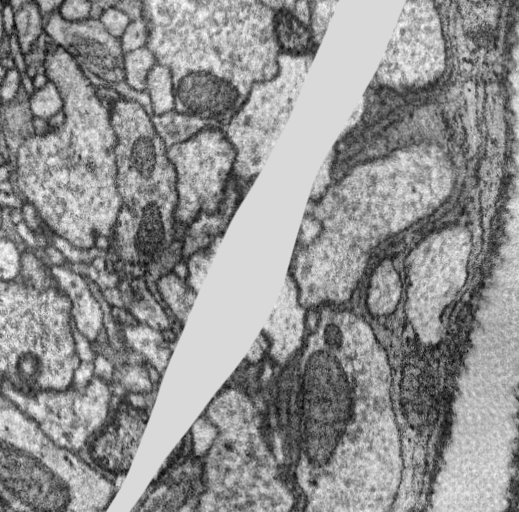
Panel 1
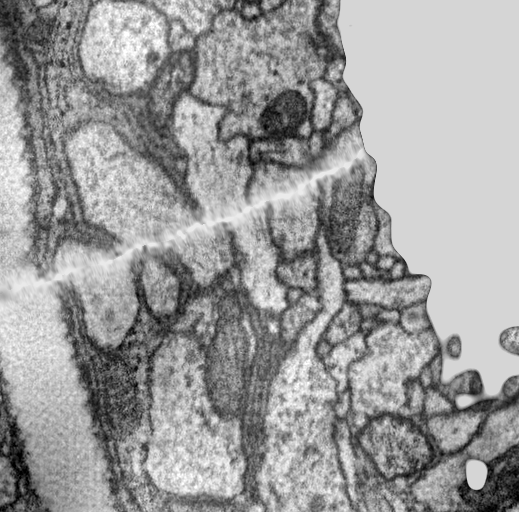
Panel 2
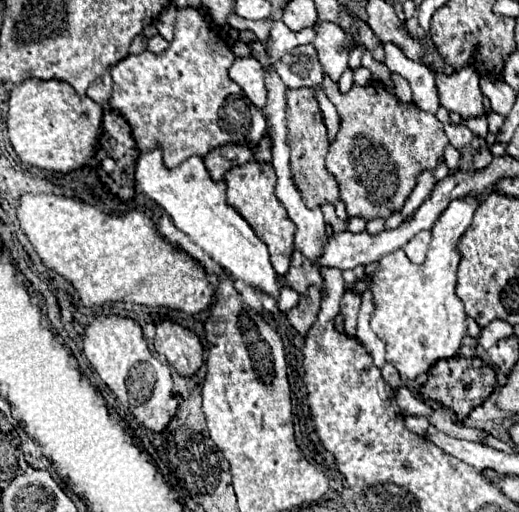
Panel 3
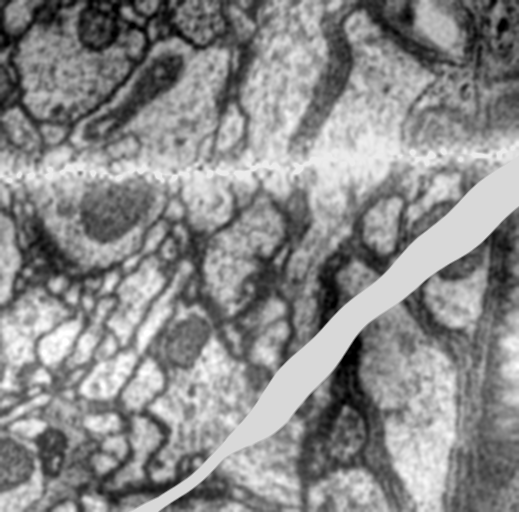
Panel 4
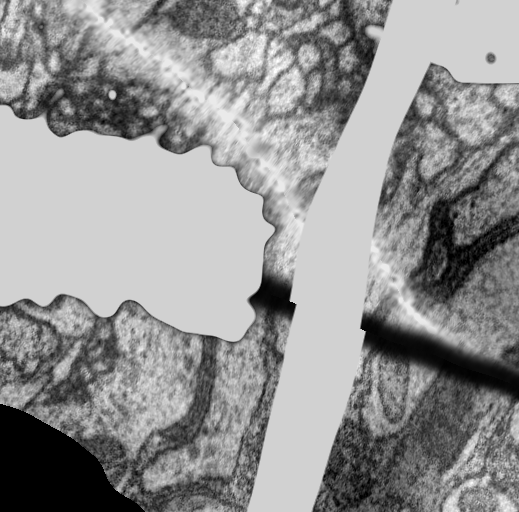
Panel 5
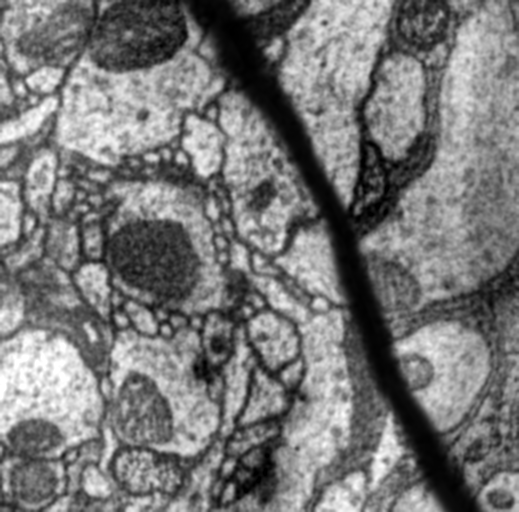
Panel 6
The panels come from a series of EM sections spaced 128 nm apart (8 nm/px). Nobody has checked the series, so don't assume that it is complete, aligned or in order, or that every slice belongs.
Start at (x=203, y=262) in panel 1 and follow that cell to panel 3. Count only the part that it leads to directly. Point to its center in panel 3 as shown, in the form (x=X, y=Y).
(x=196, y=204)

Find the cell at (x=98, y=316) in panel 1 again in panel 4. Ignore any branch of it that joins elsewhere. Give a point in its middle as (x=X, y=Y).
(x=128, y=145)

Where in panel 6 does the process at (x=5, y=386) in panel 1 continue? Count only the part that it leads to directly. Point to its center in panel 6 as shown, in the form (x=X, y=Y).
(x=95, y=486)

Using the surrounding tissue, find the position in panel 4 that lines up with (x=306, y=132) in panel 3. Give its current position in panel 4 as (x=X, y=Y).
(x=131, y=292)

